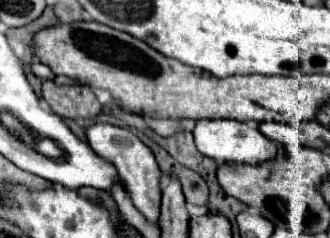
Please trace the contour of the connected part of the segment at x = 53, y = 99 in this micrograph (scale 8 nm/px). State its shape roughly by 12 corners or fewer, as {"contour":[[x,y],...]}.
{"contour":[[42,82],[62,118],[96,120],[102,104],[88,86]]}

